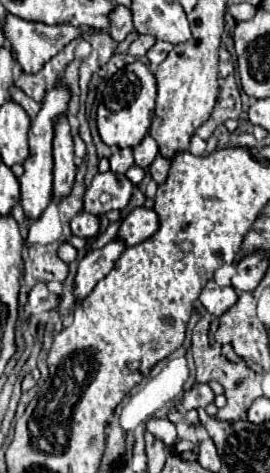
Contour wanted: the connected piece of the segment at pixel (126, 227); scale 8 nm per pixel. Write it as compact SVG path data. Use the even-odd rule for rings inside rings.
M138 207L122 219L116 237L120 241L124 241L126 247L134 247L134 245L146 241L148 237L152 237L156 231L158 231L156 213L148 211L144 207Z

